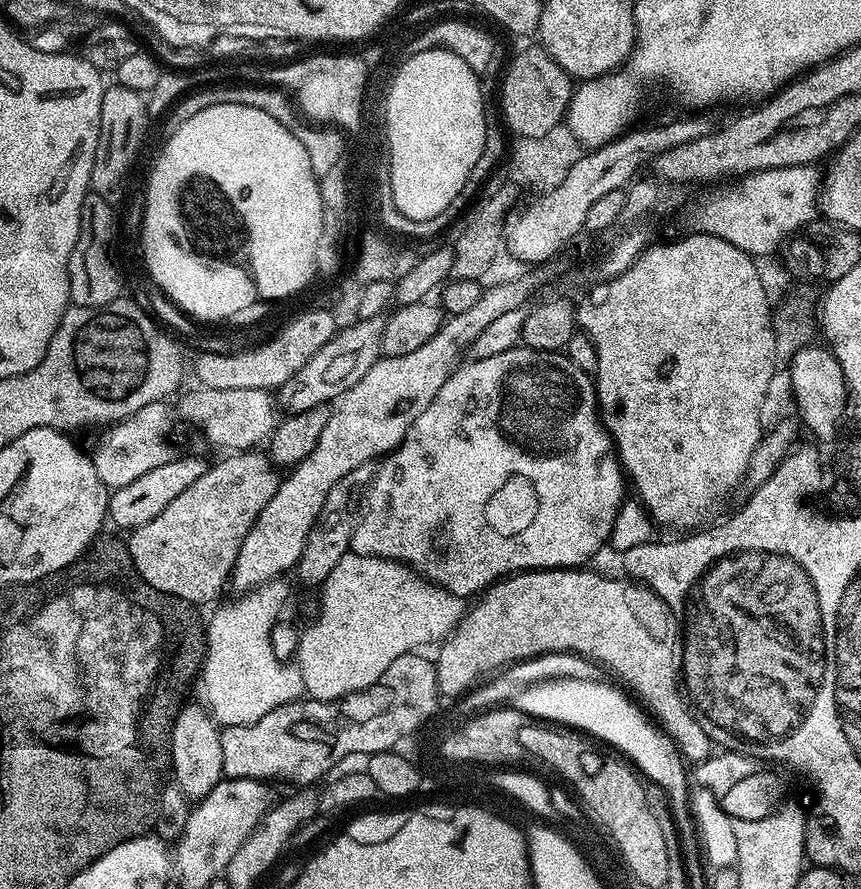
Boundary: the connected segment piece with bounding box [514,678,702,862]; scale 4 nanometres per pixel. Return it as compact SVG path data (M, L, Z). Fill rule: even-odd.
M576 679L542 680L539 684L531 684L529 688L522 688L514 697L515 707L537 721L567 726L589 737L597 736L598 739L613 744L617 748L615 749L617 753L625 752L625 754L620 754L627 757L645 777L648 775L652 779L649 781L655 787L662 789L667 796L668 807L671 808L672 818L676 822L676 833L680 836L680 850L684 853L685 861L692 862L698 858L700 860L701 838L698 835L697 824L693 820L690 807L690 772L688 768L684 769L686 761L681 756L680 749L631 699L628 701L618 689L611 688L608 684L599 684L596 680Z

